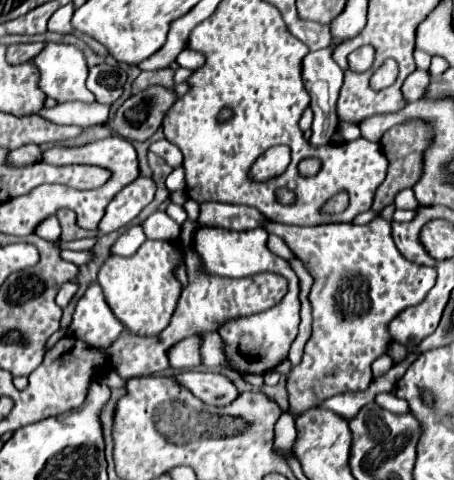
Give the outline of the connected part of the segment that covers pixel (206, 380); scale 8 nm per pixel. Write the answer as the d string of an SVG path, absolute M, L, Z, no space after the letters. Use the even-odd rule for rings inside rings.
M186 370L176 374L176 380L210 406L228 406L238 396L234 382L224 374Z

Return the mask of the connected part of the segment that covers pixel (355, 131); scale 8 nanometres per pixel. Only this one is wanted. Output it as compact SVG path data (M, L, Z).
M340 122L340 124L338 124L338 130L340 130L340 134L344 136L344 140L358 140L358 138L362 138L360 128L358 128L356 124L350 124L350 122Z

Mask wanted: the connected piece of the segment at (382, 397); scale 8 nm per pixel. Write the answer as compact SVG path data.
M378 394L374 402L376 402L378 406L382 406L384 410L392 412L392 414L406 414L406 412L410 410L410 408L408 408L408 402L396 398L394 394Z

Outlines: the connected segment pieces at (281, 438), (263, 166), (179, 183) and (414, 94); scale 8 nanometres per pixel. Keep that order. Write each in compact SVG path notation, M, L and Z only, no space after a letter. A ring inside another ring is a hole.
M284 412L278 422L276 422L276 442L274 450L284 452L286 456L294 454L294 440L296 440L296 430L294 430L294 416Z
M272 146L252 164L252 178L256 178L256 182L272 180L288 168L288 162L290 150L286 146Z
M179 166L171 172L171 174L167 177L165 181L165 185L170 194L178 190L186 189L183 166Z
M416 70L406 78L406 82L402 86L402 92L404 92L406 100L412 102L412 100L418 100L418 98L422 98L426 94L428 84L430 84L428 70Z

